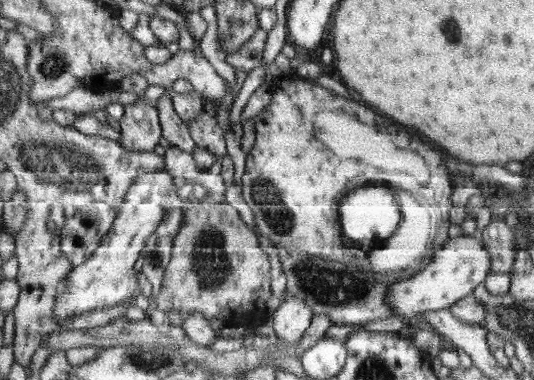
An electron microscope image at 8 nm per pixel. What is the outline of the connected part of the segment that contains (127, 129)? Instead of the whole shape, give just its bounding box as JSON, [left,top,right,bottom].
[120,98,163,152]

